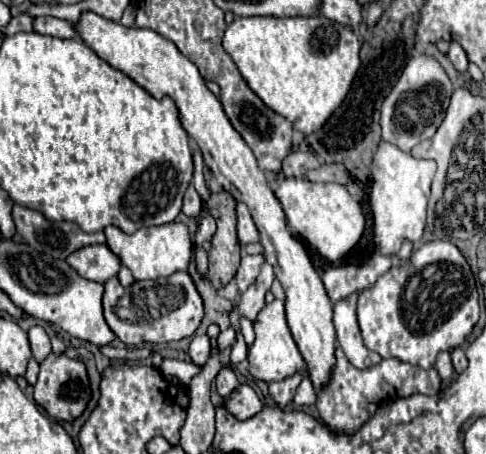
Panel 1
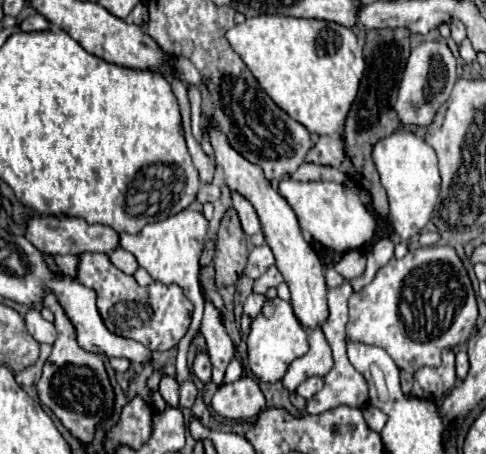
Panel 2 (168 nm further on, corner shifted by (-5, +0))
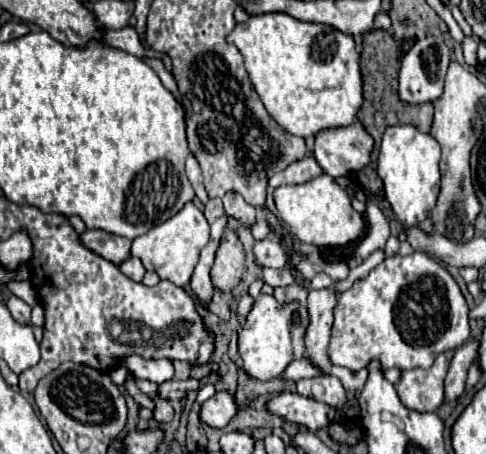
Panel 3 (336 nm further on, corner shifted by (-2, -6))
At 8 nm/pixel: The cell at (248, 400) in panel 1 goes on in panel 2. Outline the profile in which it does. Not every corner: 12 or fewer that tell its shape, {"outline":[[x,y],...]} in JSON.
{"outline":[[238,378],[212,396],[228,420],[260,414],[264,394],[252,378]]}

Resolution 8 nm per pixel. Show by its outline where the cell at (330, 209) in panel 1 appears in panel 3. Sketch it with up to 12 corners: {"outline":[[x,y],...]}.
{"outline":[[327,174],[279,186],[279,218],[305,244],[347,246],[363,216]]}

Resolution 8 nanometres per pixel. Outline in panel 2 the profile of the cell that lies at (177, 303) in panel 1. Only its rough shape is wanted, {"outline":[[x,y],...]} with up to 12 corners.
{"outline":[[78,254],[112,334],[174,348],[192,302],[176,284],[138,286],[108,254]]}

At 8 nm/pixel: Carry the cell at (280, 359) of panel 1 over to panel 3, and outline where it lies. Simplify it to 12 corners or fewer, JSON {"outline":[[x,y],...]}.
{"outline":[[255,300],[239,334],[245,372],[279,378],[305,356],[299,302]]}

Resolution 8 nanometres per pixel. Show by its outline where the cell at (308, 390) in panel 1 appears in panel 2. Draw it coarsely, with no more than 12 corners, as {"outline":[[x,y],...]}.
{"outline":[[318,376],[306,378],[296,388],[302,398],[312,398],[324,380]]}

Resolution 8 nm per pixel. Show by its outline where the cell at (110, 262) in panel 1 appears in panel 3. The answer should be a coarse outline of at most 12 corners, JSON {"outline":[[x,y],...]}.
{"outline":[[127,258],[119,264],[127,278],[141,282],[145,268],[141,260]]}

